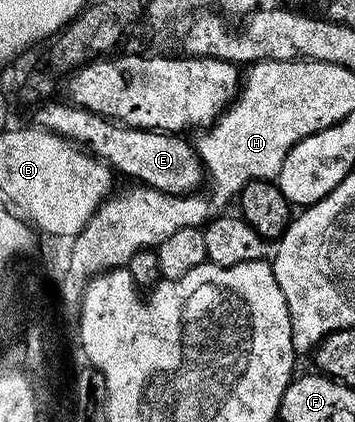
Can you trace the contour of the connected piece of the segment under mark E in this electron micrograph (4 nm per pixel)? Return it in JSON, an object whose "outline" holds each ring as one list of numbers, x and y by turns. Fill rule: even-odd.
{"outline":[[47,101,39,105,34,118,43,130,69,138,71,142,85,148,119,175,127,174,130,180,152,190,165,194,193,194,204,182,204,167,197,149,185,142,178,132,164,130,141,130,139,126,123,126,111,119,93,114,81,106,67,104,65,101]]}

